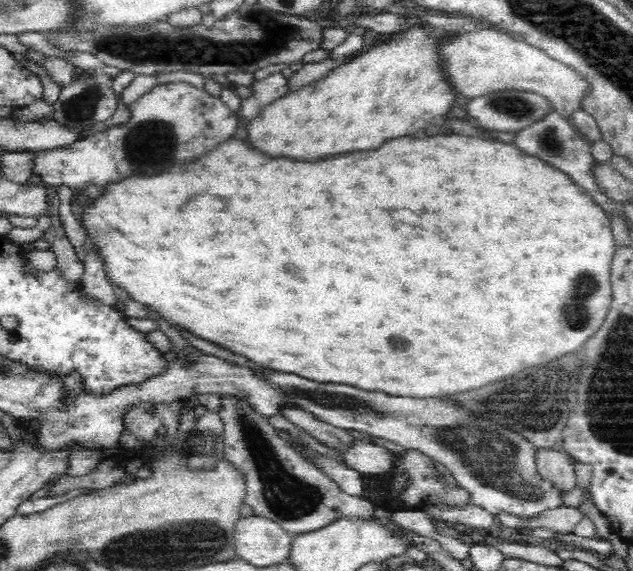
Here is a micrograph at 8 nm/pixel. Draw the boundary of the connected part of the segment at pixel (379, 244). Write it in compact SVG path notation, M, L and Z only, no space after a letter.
M435 135L427 139L417 139L417 137L397 137L387 143L383 143L375 151L353 151L345 155L335 155L323 161L297 161L289 157L267 157L261 151L251 149L245 141L225 141L217 149L213 149L207 155L201 155L195 163L201 165L173 165L171 171L163 175L153 175L153 177L127 177L117 183L111 183L99 199L93 199L89 207L83 209L81 221L83 227L87 229L87 235L91 239L91 249L95 249L101 259L105 261L105 273L107 279L115 287L123 287L133 301L141 303L147 311L153 311L161 315L171 325L179 325L181 329L207 339L211 343L221 345L223 349L229 349L237 355L243 355L263 367L275 369L275 371L287 371L287 373L297 373L301 377L313 379L313 381L323 381L323 383L349 383L357 385L367 391L385 391L389 395L401 395L401 397L443 397L447 393L459 393L459 391L469 391L483 387L485 383L499 381L503 377L509 377L511 373L517 373L519 369L531 367L531 365L541 365L543 361L553 361L565 353L571 353L581 347L597 329L603 325L609 306L612 300L612 287L610 278L610 269L615 256L615 242L613 242L613 233L611 232L610 218L596 203L586 194L581 187L577 189L569 177L551 167L545 165L541 159L535 159L531 155L523 155L517 147L501 141L485 141L477 137L461 137L461 135Z

